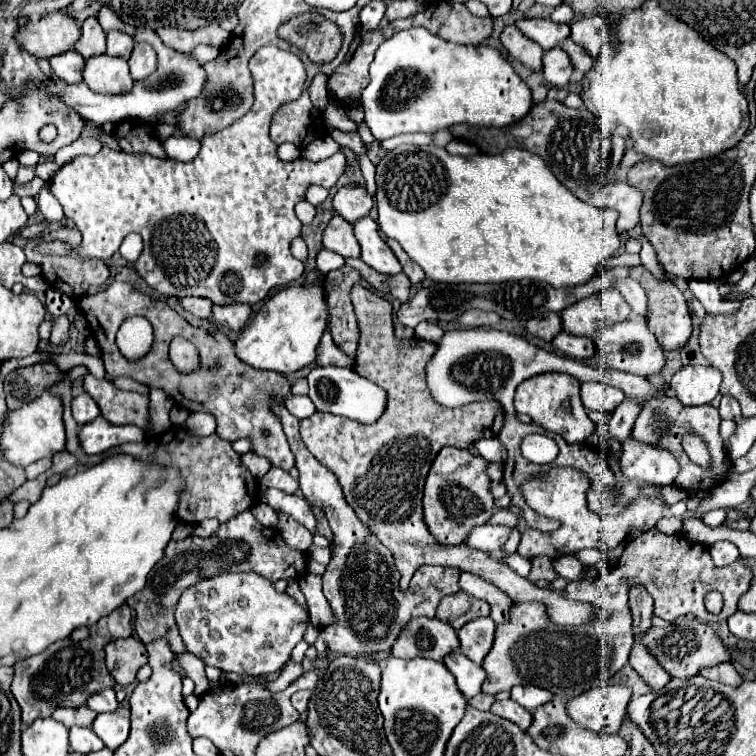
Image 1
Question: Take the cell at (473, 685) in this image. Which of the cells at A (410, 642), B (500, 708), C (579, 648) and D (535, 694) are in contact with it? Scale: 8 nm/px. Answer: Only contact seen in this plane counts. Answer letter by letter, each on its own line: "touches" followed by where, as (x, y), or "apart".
A: touches (449, 653)
B: apart
C: touches (484, 678)
D: apart

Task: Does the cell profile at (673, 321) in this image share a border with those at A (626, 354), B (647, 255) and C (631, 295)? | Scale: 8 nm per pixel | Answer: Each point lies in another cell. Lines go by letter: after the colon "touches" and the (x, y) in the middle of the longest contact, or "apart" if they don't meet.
A: touches (654, 335)
B: touches (655, 276)
C: touches (643, 290)

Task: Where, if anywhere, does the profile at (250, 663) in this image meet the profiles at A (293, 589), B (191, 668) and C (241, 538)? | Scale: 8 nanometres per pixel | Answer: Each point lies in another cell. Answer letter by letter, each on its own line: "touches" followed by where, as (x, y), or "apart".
A: touches (295, 600)
B: touches (196, 656)
C: touches (201, 580)

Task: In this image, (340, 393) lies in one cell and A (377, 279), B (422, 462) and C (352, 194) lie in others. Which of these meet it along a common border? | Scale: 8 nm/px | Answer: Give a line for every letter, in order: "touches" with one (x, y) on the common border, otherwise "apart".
A: apart
B: touches (352, 418)
C: apart

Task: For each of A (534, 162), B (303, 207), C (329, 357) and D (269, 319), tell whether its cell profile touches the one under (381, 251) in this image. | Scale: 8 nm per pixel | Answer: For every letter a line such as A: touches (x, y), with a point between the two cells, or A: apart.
A: touches (380, 229)
B: apart
C: apart
D: apart

